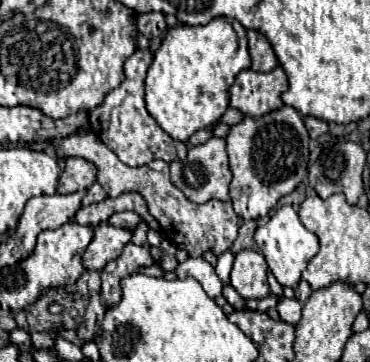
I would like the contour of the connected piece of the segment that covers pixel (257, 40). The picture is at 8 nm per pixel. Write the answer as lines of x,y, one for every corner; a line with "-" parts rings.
252,29
248,31
248,51
250,51
250,57
252,57
252,69
254,71
266,73
266,71
272,71
278,65
278,59
272,51
270,41
262,33
252,31

